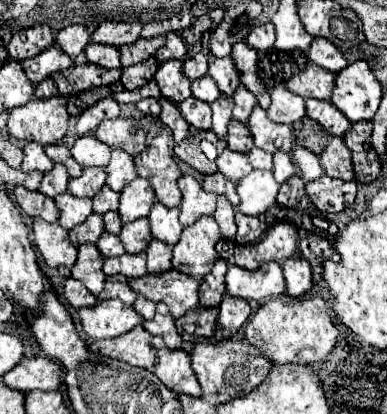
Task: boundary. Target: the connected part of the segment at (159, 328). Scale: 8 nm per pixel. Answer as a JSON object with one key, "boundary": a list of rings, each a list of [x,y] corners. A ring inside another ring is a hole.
{"boundary":[[[156,304],[156,316],[152,320],[146,320],[142,326],[152,336],[162,336],[168,348],[180,348],[182,346],[182,336],[178,334],[174,318],[170,316],[166,304]]]}

